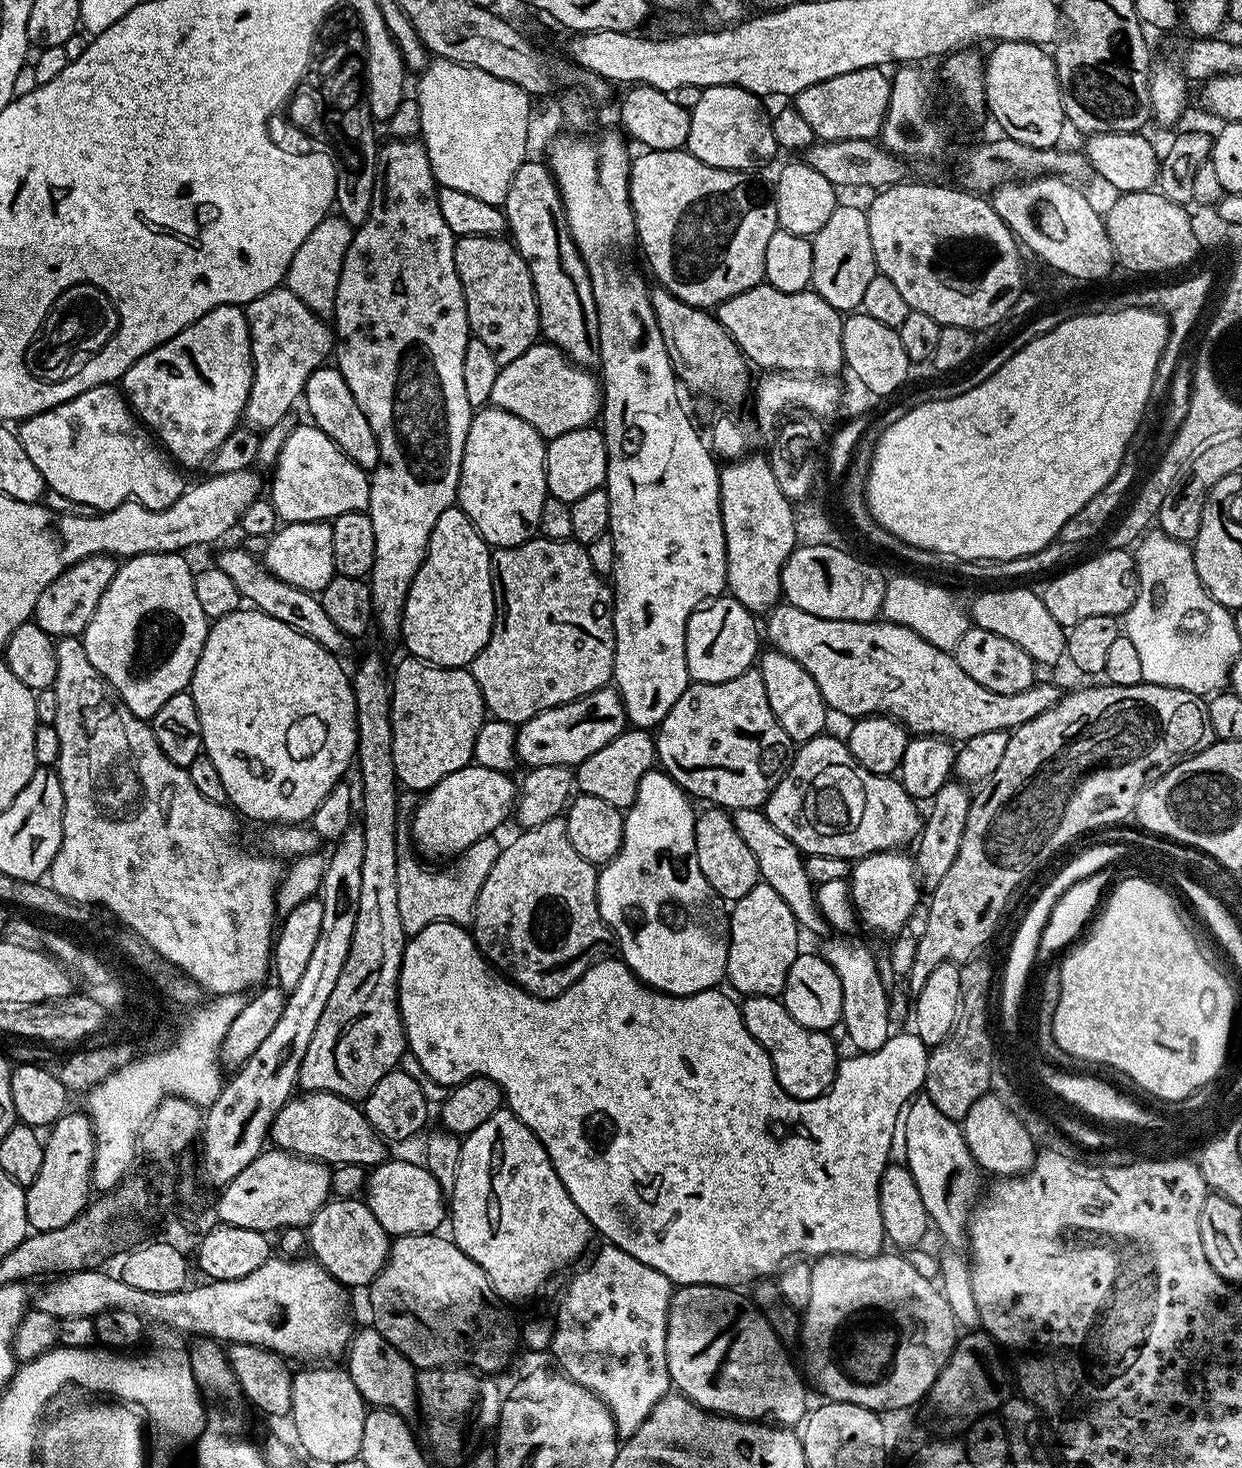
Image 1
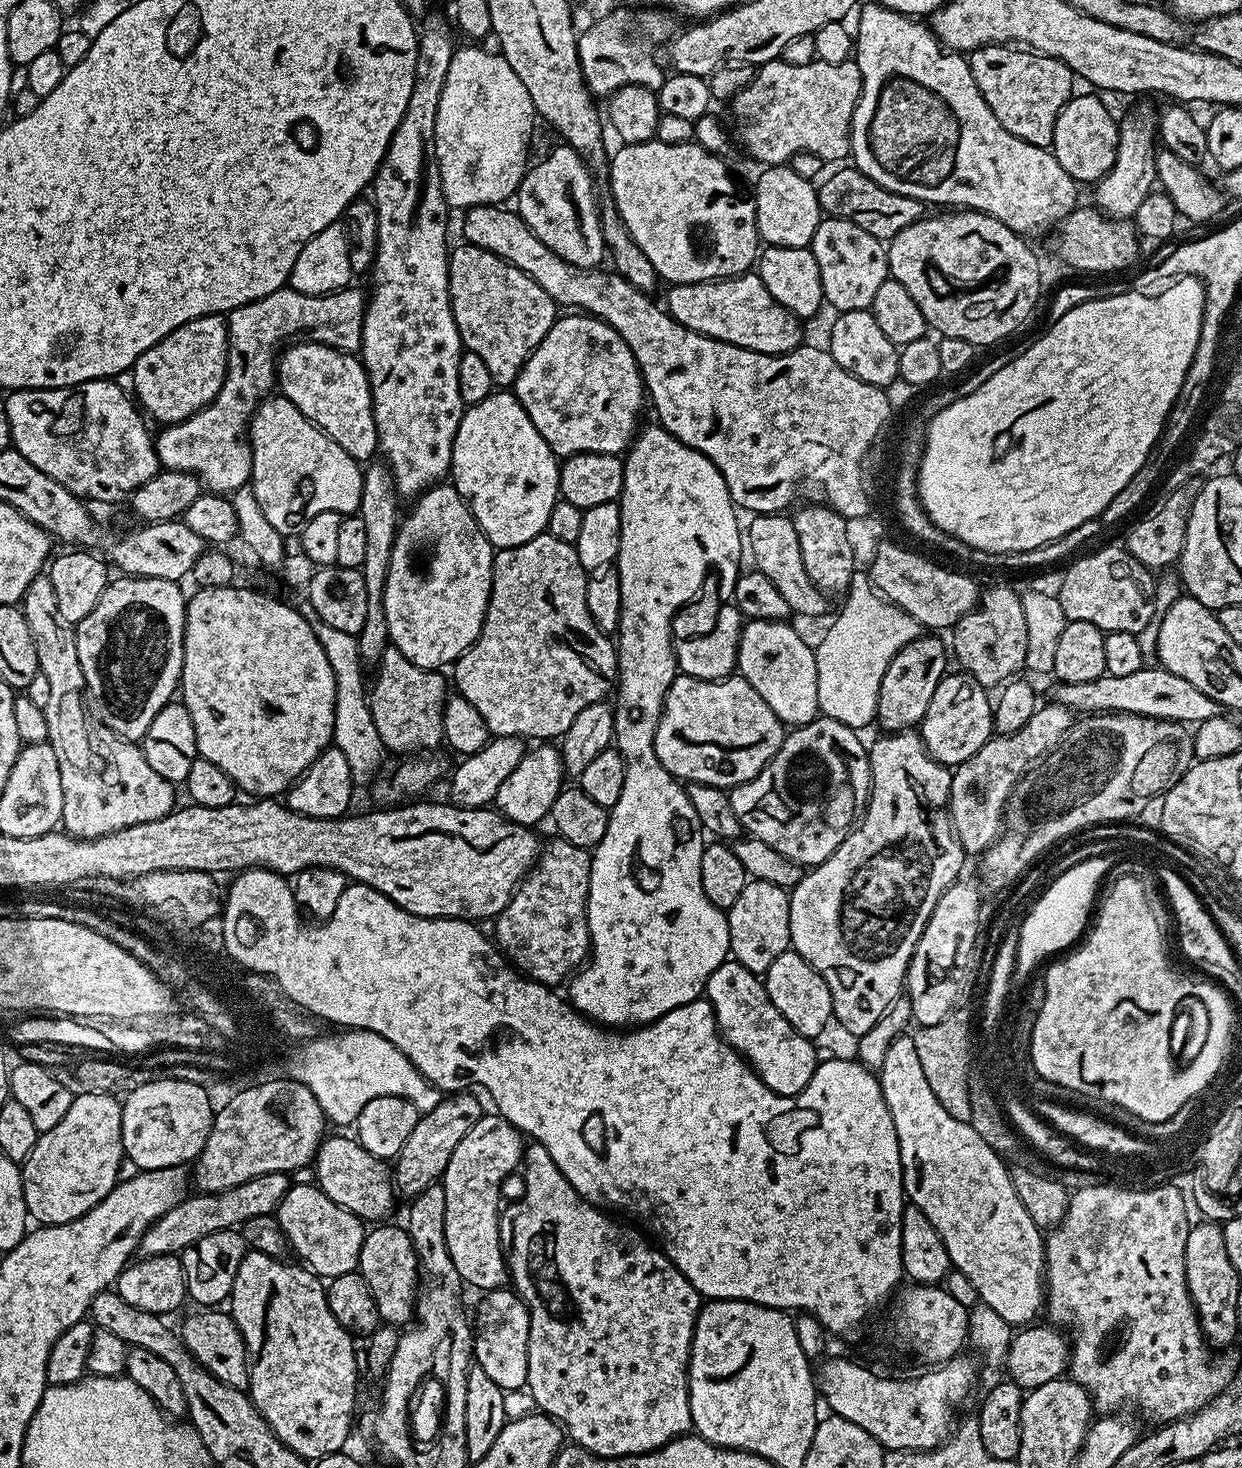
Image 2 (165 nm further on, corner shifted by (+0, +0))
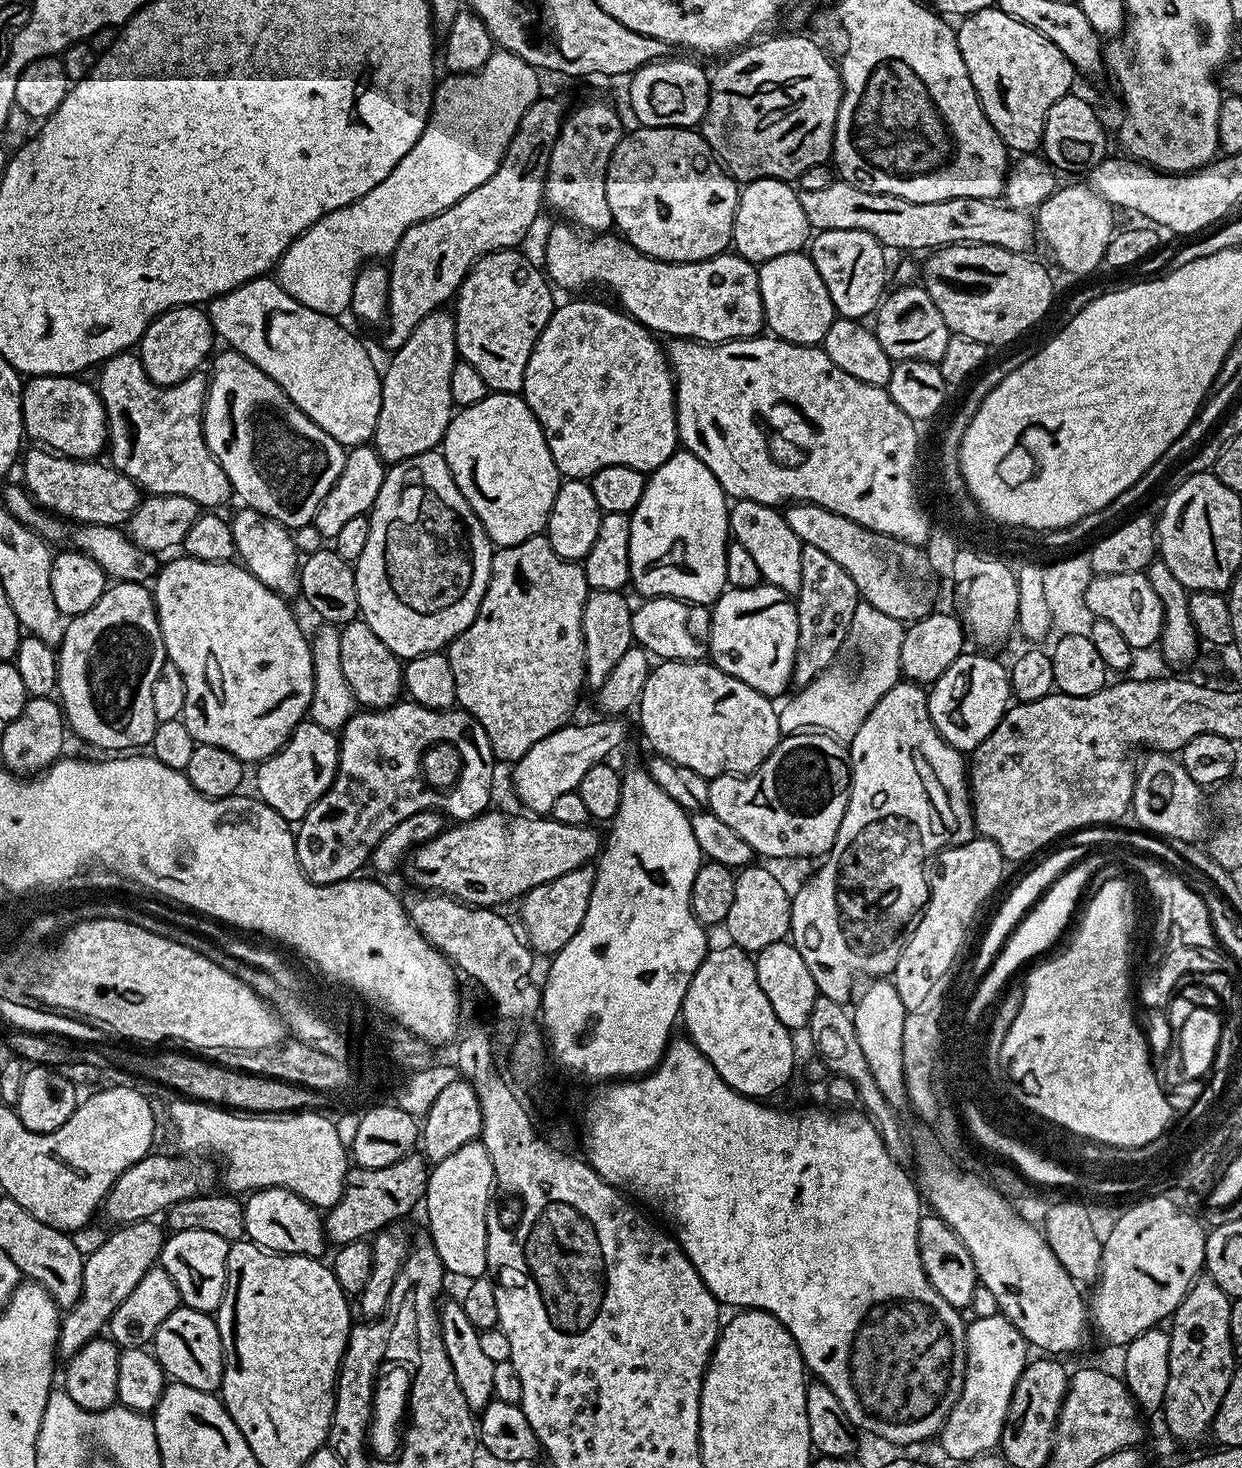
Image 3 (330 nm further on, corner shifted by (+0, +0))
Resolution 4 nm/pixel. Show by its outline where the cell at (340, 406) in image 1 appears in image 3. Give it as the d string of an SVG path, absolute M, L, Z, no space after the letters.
M265 274L256 280L246 282L242 286L238 286L234 290L230 290L221 296L215 296L212 300L207 301L206 311L208 321L212 324L212 331L217 337L220 336L225 340L227 347L231 351L242 354L250 362L254 362L254 366L258 366L258 370L262 370L262 374L266 374L274 382L278 382L278 386L282 386L282 390L290 398L290 402L294 402L294 406L298 406L298 410L302 410L302 414L306 414L315 422L319 428L326 430L326 434L330 434L330 438L334 438L338 443L343 444L345 449L355 448L357 444L369 443L374 434L374 430L378 426L378 410L382 406L382 390L380 389L380 381L382 379L381 369L376 369L376 364L372 361L372 356L368 353L368 348L351 332L348 328L343 328L337 317L327 316L318 310L310 310L310 306L302 306L302 302L298 302L287 292L279 282L279 279L273 278L271 275Z

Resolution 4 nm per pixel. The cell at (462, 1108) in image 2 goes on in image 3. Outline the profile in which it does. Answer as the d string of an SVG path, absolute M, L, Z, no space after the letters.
M409 1154L390 1166L362 1168L352 1166L344 1183L342 1198L323 1217L324 1230L333 1245L349 1244L371 1237L395 1225L396 1220L421 1207L424 1191L428 1188L429 1161L423 1155Z

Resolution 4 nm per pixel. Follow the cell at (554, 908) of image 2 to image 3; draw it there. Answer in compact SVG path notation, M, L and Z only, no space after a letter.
M583 864L578 870L570 870L570 874L562 874L562 878L554 878L524 893L519 923L527 943L537 953L558 953L562 946L566 946L566 942L570 942L570 938L574 938L574 934L578 934L578 926L582 926L582 918L586 918L586 910L590 906L590 894L595 881L595 867Z

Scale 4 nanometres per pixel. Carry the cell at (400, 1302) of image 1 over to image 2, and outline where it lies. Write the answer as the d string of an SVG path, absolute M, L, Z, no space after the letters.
M384 1222L365 1231L358 1271L377 1303L381 1321L392 1326L404 1326L413 1319L418 1299L418 1261L407 1231L388 1223L392 1222Z

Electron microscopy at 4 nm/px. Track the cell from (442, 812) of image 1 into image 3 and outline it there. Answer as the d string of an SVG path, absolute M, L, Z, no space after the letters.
M600 718L597 724L579 728L576 722L569 722L563 728L554 730L542 742L534 742L521 760L515 761L512 772L512 788L516 796L532 814L551 813L556 799L561 794L577 791L586 775L586 770L595 764L603 764L608 755L628 736L627 719Z

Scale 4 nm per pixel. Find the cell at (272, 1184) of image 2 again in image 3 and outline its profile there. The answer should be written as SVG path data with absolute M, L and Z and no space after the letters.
M155 1219L139 1220L136 1224L125 1224L117 1227L113 1236L106 1237L92 1253L90 1251L87 1253L84 1262L84 1277L82 1278L80 1300L74 1307L67 1309L63 1313L60 1322L58 1352L61 1357L73 1356L75 1352L82 1350L82 1346L86 1346L86 1342L95 1340L97 1336L101 1335L107 1329L114 1310L118 1310L118 1306L122 1306L122 1302L126 1302L126 1297L130 1294L130 1290L134 1290L134 1286L138 1286L138 1282L142 1282L142 1278L149 1270L157 1267L160 1252L164 1249L166 1232L160 1224L161 1229L156 1223Z

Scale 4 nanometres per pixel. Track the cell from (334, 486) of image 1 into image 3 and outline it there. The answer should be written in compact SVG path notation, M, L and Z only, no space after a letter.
M231 350L217 351L211 361L212 372L208 382L208 390L204 398L204 441L210 454L226 470L226 478L230 478L232 491L241 496L247 507L258 510L263 516L269 516L283 524L289 530L304 528L316 519L316 511L326 498L328 491L334 486L338 474L342 474L346 449L326 430L322 430L254 362L250 362L242 354Z

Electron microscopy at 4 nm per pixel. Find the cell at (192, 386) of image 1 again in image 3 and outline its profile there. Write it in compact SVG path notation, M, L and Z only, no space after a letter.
M184 304L180 308L172 308L169 312L162 312L152 319L150 326L144 332L144 337L140 339L138 355L146 374L154 383L177 384L197 371L204 359L207 361L213 355L212 340L214 341L214 333L212 324L208 321L207 311L200 306Z

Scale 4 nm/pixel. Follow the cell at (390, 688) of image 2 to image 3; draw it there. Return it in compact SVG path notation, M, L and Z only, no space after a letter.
M362 618L351 620L339 629L343 677L349 683L357 705L368 710L388 708L401 699L404 692L404 664Z

